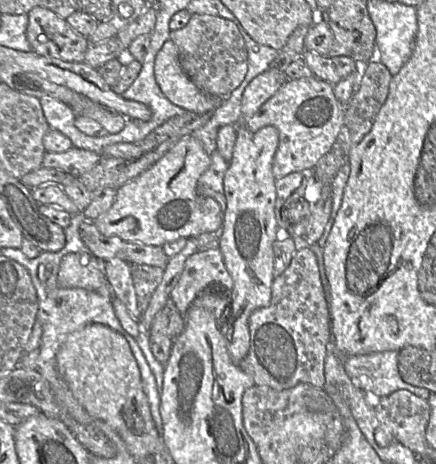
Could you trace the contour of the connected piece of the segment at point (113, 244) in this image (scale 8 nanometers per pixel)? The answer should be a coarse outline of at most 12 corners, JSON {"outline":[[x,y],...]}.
{"outline":[[90,220],[79,236],[90,254],[102,261],[117,257],[126,243],[104,236]]}

